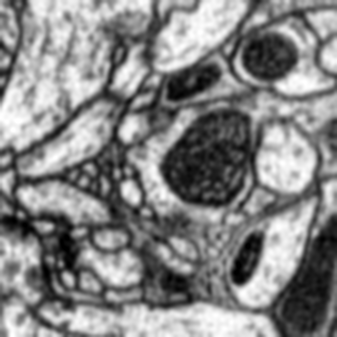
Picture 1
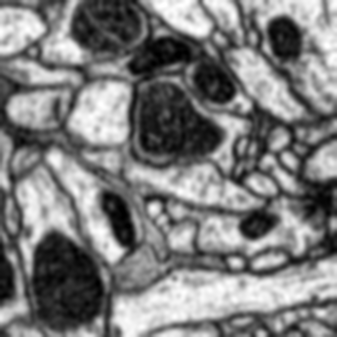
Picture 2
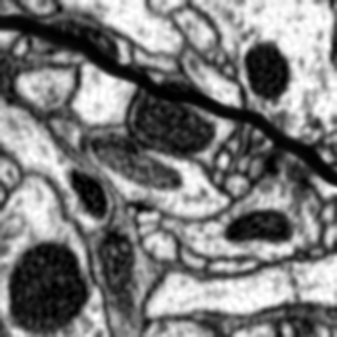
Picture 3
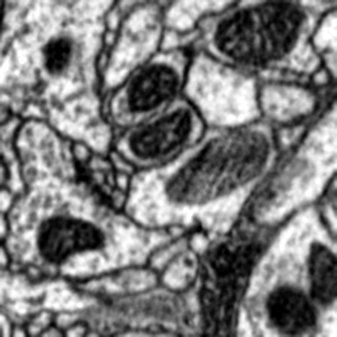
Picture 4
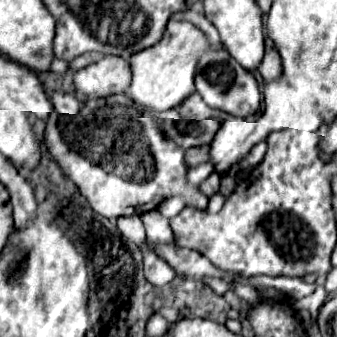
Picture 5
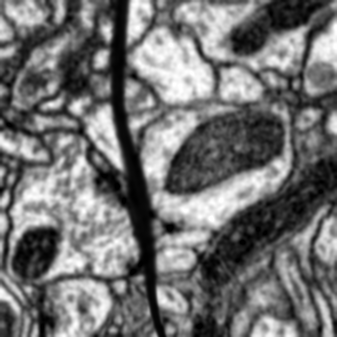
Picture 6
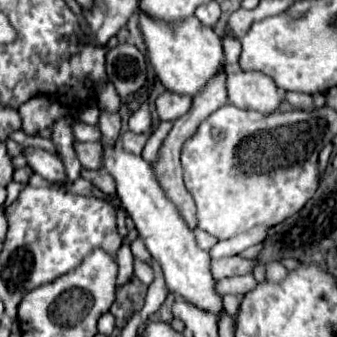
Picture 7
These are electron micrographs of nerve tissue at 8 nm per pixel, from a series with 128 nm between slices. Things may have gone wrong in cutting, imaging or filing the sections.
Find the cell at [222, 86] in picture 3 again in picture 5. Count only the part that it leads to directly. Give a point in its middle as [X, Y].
[239, 23]

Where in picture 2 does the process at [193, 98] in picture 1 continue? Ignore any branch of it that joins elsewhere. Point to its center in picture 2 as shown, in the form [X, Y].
[165, 52]

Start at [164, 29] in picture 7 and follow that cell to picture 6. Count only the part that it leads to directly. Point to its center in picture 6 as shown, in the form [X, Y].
[170, 61]

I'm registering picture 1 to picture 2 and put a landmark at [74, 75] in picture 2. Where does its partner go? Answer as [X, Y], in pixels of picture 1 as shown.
[301, 106]

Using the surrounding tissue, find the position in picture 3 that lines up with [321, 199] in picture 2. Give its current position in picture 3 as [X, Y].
[305, 201]

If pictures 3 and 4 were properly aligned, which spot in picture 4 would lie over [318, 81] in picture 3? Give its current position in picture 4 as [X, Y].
[10, 65]

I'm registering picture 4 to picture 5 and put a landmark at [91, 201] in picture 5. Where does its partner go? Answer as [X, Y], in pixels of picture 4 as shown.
[244, 219]

